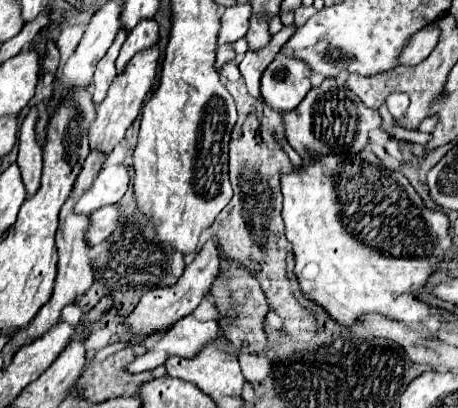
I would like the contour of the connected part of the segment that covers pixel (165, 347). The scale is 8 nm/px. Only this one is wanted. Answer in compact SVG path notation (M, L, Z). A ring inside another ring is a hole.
M192 314L184 316L150 350L146 350L142 356L136 356L134 362L126 366L126 372L138 374L138 372L154 370L156 366L162 366L168 356L190 358L218 334L220 328L216 320L202 322L196 320Z

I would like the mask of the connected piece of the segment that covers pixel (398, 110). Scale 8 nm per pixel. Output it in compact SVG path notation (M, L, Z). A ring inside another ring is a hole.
M390 94L386 98L386 106L394 118L404 116L404 94Z

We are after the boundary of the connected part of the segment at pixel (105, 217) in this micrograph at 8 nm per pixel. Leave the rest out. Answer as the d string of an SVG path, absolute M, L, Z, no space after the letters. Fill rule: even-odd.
M116 204L108 208L100 208L100 212L94 212L90 218L92 220L84 232L84 238L88 240L88 246L92 248L100 244L104 238L108 238L108 234L112 234L112 230L116 228Z

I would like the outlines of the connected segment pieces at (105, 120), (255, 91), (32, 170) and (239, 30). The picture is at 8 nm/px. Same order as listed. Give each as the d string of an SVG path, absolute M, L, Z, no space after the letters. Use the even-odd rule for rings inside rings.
M152 46L148 52L140 52L138 56L134 56L132 64L128 64L124 74L118 74L118 78L112 82L112 86L108 90L108 96L96 108L96 118L94 118L90 132L88 132L90 150L102 152L106 158L110 156L114 146L124 138L128 126L140 114L140 108L142 108L146 96L152 90L152 84L156 78L156 66L158 66L158 46Z
M284 26L284 30L280 30L278 34L274 34L272 36L272 40L264 46L264 48L260 48L260 50L248 50L246 54L244 54L244 58L242 58L242 62L240 62L240 72L242 72L242 76L244 76L244 80L246 80L246 86L248 86L248 92L254 96L254 98L258 98L258 100L262 100L262 94L260 94L260 78L262 78L262 72L268 68L268 64L276 58L276 54L280 52L280 48L284 46L284 42L288 42L288 38L294 34L294 26L290 26L290 28L286 28Z
M32 108L30 114L26 116L22 128L20 128L20 138L18 138L18 168L24 180L26 188L26 198L32 198L38 188L40 188L40 174L42 174L42 148L36 144L36 112L38 108Z
M248 2L226 8L222 14L222 28L218 34L218 44L236 42L244 38L250 26L250 16L252 16L252 6Z

